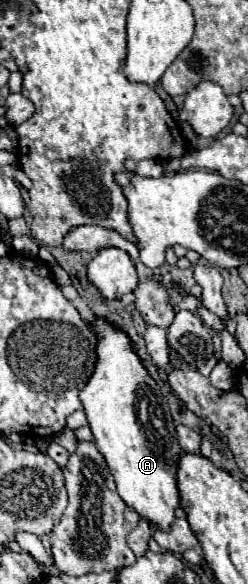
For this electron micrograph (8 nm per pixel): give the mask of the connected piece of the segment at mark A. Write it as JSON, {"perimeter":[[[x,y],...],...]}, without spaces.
{"perimeter":[[[96,319],[92,329],[100,337],[100,345],[96,347],[98,361],[94,375],[80,393],[80,401],[88,415],[96,447],[106,459],[122,501],[160,531],[170,531],[174,511],[180,505],[176,469],[184,453],[176,441],[170,409],[162,399],[160,387],[132,351],[128,335],[102,319]]]}

